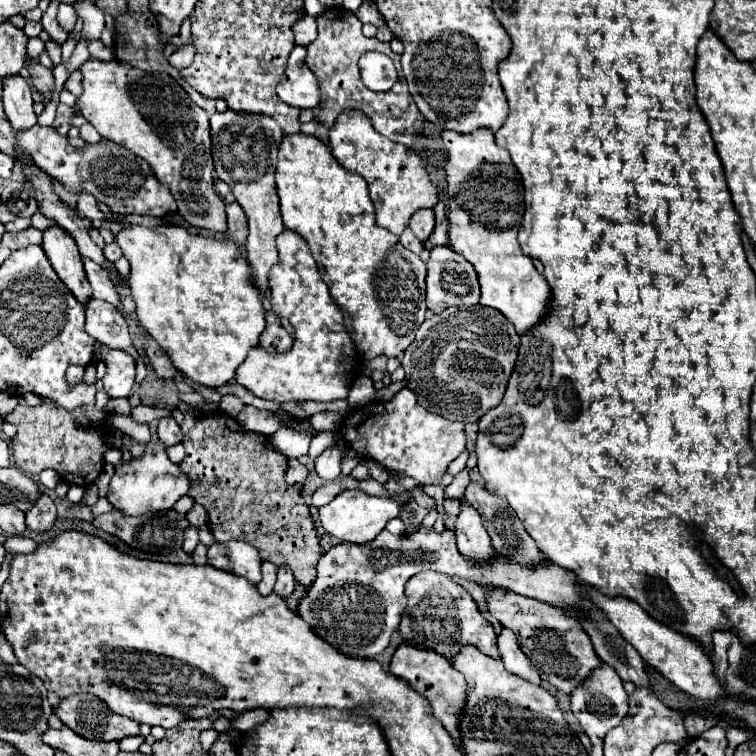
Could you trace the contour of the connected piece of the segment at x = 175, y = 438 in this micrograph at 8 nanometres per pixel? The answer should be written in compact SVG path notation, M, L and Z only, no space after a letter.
M162 417L160 423L158 423L158 437L164 445L176 445L182 441L182 431L180 431L180 425L174 421L174 417Z

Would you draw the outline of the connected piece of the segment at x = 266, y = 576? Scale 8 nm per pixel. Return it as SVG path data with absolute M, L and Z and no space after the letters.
M270 561L262 563L262 581L256 585L262 595L270 595L272 593L274 583L276 583L276 569L278 567L274 563L270 563Z

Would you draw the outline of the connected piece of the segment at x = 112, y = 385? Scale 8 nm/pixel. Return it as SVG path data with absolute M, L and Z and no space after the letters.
M110 349L104 355L108 371L104 375L104 391L110 397L128 397L134 387L136 377L136 361L122 353L122 349Z

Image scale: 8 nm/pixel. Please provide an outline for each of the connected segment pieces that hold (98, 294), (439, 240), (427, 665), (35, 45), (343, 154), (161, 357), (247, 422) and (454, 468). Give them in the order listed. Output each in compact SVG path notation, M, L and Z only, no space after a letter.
M84 257L84 269L86 269L86 277L88 277L90 285L92 285L92 295L96 299L112 303L116 309L122 309L122 295L120 295L118 287L110 281L106 271L98 263L94 263L94 261L90 261L86 257Z
M438 203L434 207L434 213L436 213L436 227L434 227L434 233L432 237L424 243L426 249L432 249L436 245L448 245L448 217L446 217L446 205L444 203Z
M402 643L396 649L396 653L392 655L390 673L404 679L404 681L408 681L410 687L414 687L420 695L424 695L430 701L434 717L448 729L448 733L460 745L460 739L458 739L460 737L458 735L458 715L460 715L462 707L466 705L466 681L450 665L450 661L446 657L442 657L440 653L434 653L434 651L428 651L428 649L418 649L414 645Z
M32 37L32 39L28 41L28 57L30 57L32 61L38 61L40 55L42 55L42 51L44 51L42 39L40 39L40 37Z
M350 109L346 113L340 113L336 119L334 127L330 129L328 135L328 145L332 155L338 159L344 169L360 173L368 187L370 187L370 199L376 207L376 223L378 227L384 227L392 231L394 235L402 235L404 229L408 227L410 217L418 209L434 207L438 203L438 189L430 181L420 157L416 155L414 149L394 143L386 137L382 137L370 117L358 109Z
M152 337L146 339L144 351L146 351L146 355L148 355L148 359L150 359L150 363L152 363L152 367L154 367L158 377L174 379L176 375L180 375L180 371L174 369L174 363L170 361L170 355Z
M244 407L240 411L240 415L236 417L236 421L246 431L254 431L254 433L262 433L262 435L270 435L282 425L282 421L272 411L260 411L256 407Z
M465 449L448 467L447 473L455 476L466 467L466 462L469 458L469 453Z

